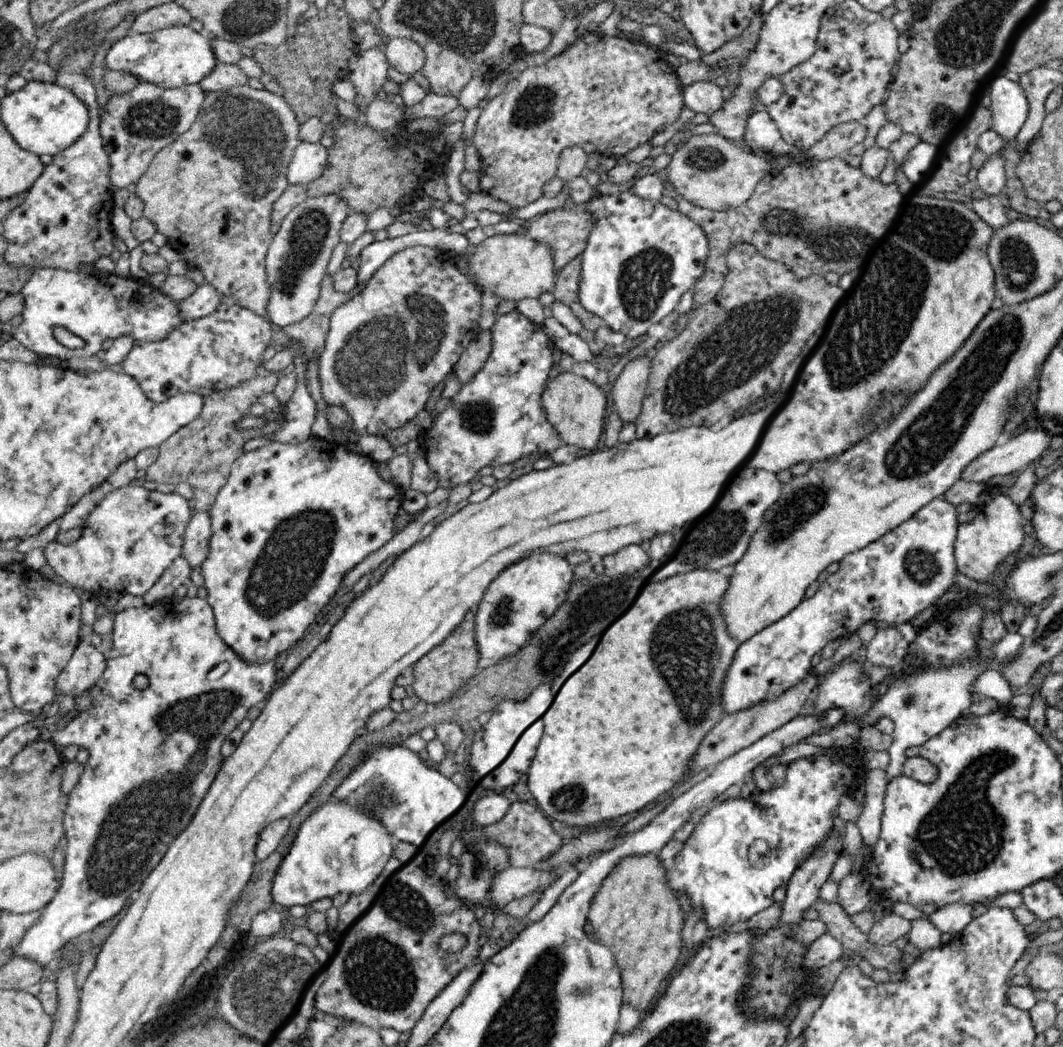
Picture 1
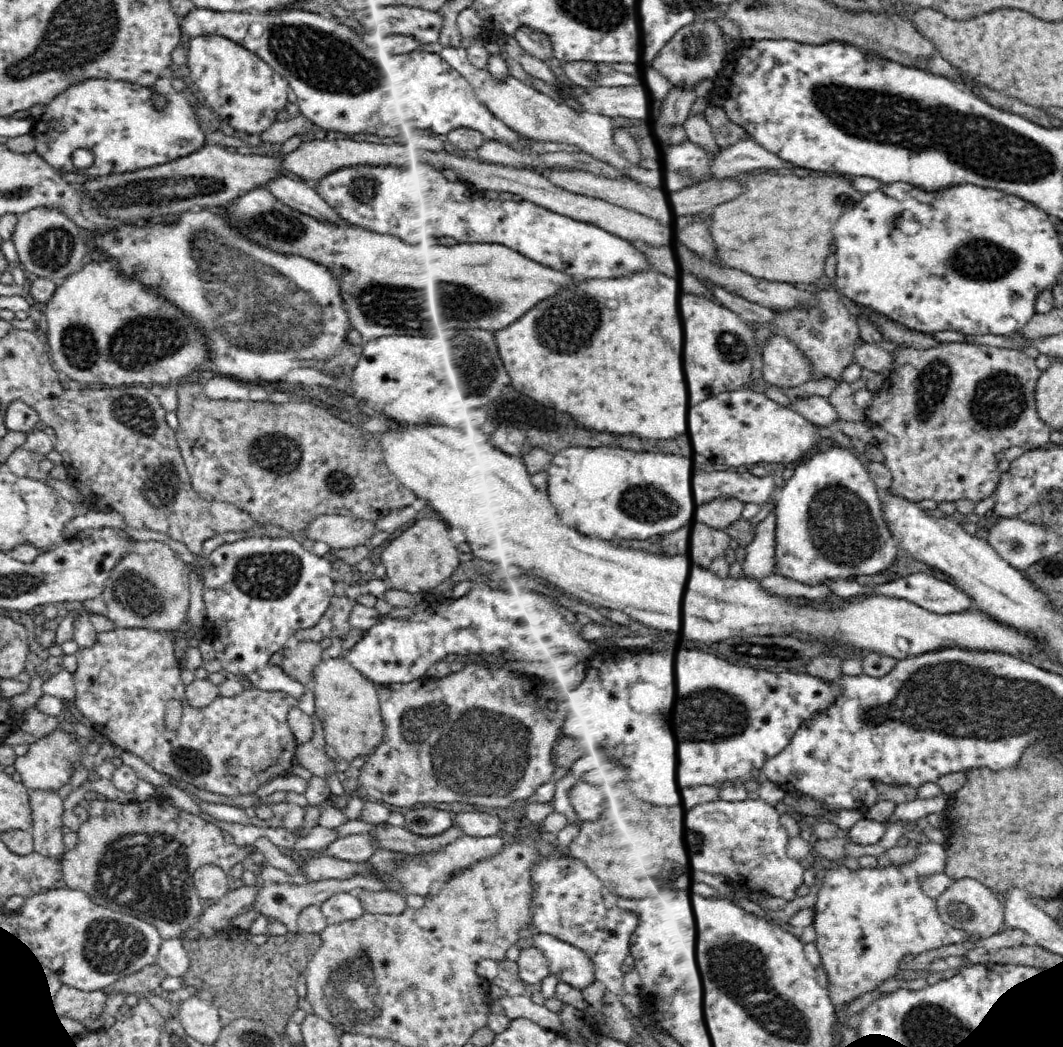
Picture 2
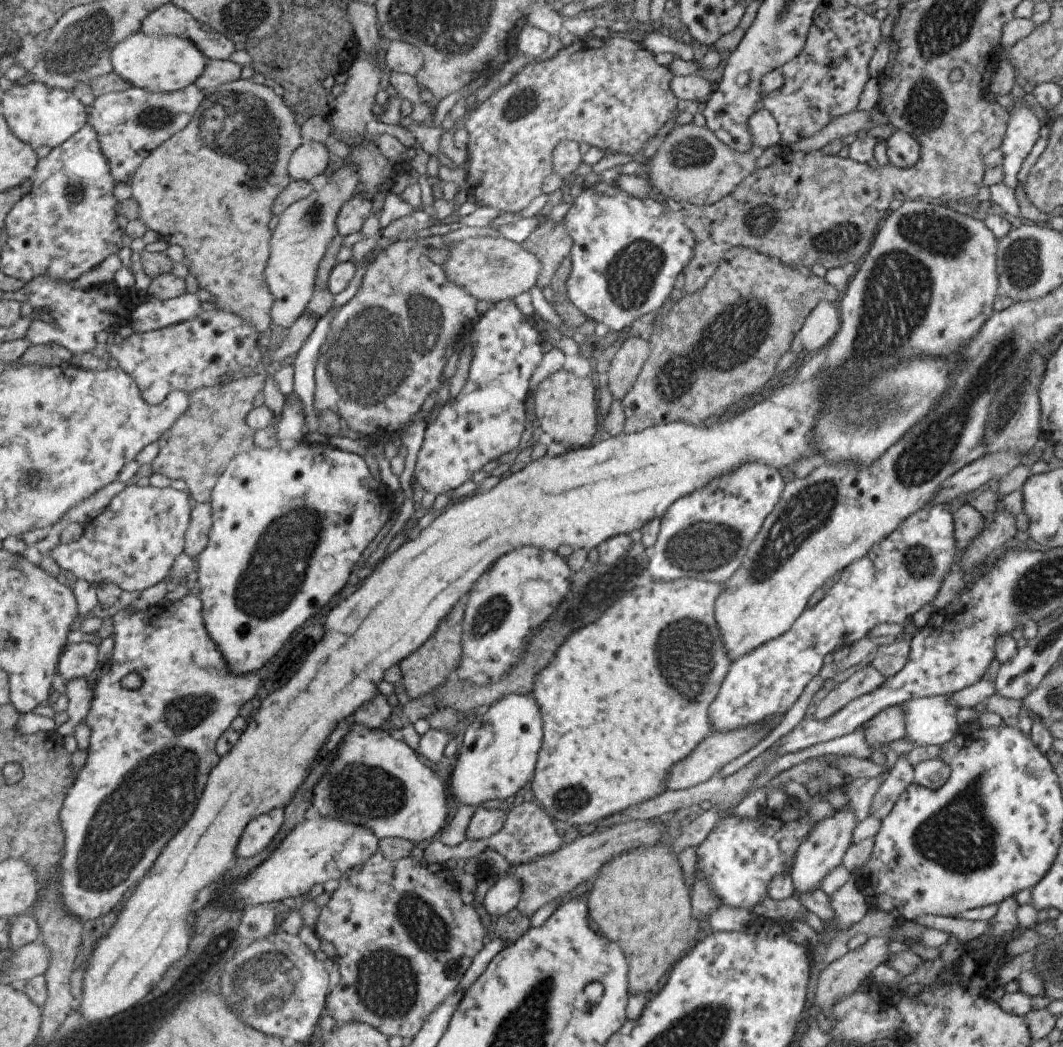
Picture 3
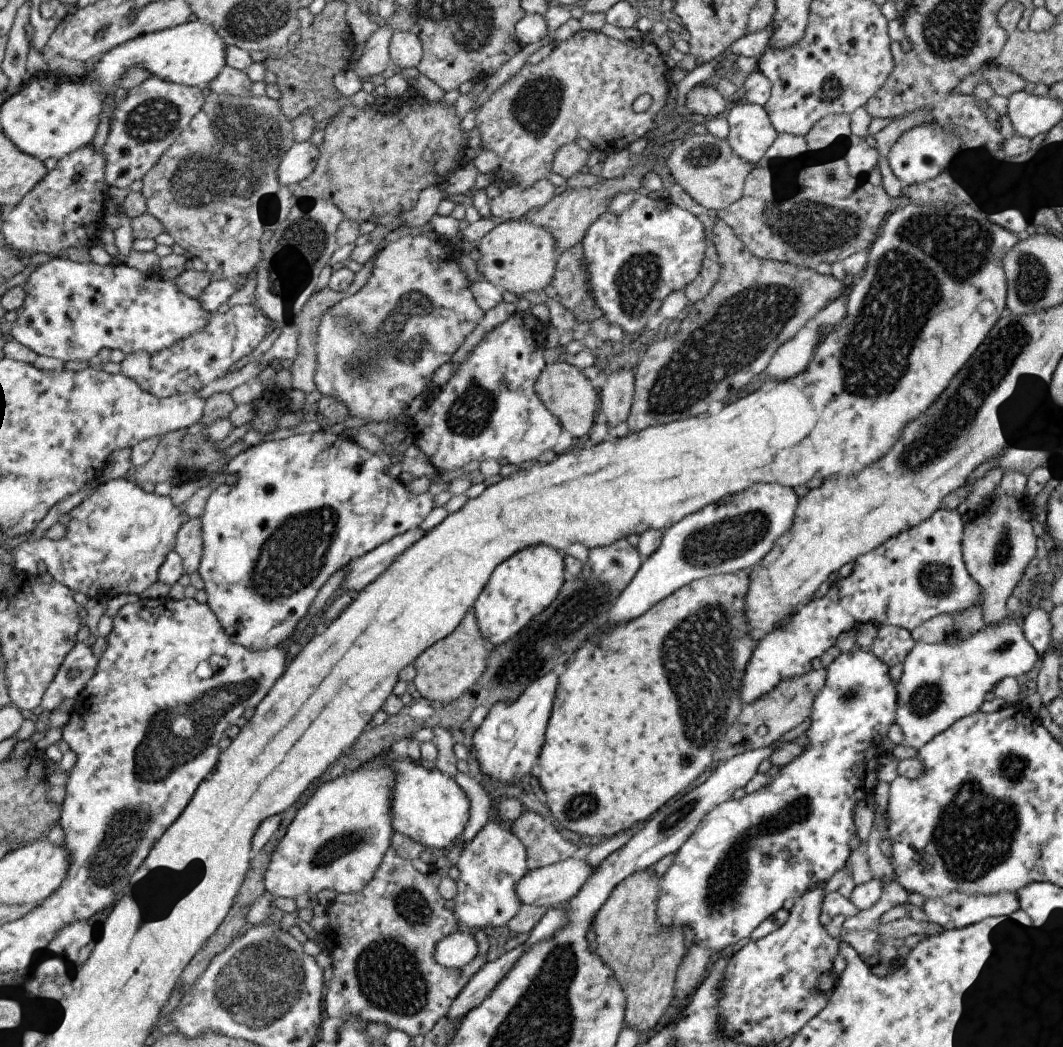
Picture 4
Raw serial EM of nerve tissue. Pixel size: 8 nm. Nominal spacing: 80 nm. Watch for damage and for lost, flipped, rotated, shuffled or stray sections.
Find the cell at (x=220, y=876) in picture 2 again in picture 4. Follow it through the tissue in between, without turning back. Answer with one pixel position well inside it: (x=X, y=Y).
(x=404, y=50)

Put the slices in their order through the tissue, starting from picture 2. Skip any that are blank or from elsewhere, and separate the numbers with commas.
2, 3, 1, 4

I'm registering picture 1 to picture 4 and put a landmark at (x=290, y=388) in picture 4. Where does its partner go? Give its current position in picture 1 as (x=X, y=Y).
(x=294, y=391)

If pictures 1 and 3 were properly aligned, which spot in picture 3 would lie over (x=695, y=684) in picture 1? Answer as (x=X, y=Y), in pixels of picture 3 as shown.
(x=701, y=688)

